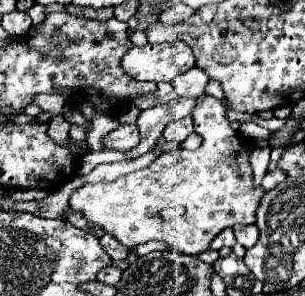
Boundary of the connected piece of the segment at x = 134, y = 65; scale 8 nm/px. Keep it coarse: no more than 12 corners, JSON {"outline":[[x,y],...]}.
{"outline":[[182,43],[130,47],[126,75],[138,81],[174,81],[194,67]]}

